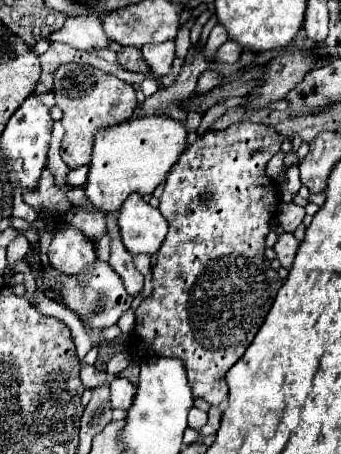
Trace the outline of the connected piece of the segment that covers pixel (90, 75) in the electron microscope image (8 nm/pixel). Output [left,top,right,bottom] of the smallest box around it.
[53,64,137,168]

